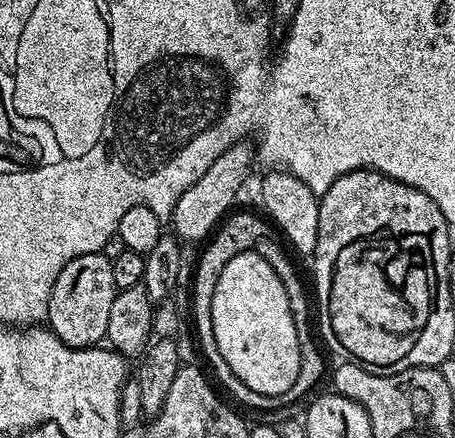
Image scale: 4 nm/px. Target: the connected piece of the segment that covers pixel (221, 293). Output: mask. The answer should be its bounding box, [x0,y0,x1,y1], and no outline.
[211,249,299,395]

